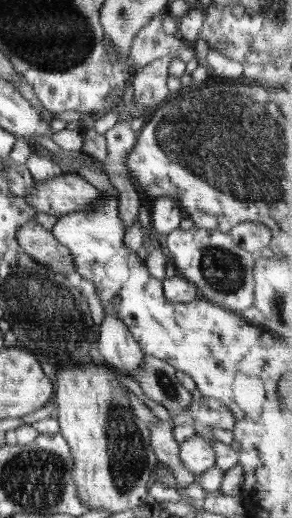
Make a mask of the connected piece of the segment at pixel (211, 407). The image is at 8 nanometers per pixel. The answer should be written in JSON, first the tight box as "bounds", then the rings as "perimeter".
{"bounds":[188,396,236,430],"perimeter":[[[202,396],[196,401],[192,400],[188,414],[192,416],[198,428],[205,430],[213,428],[233,430],[236,425],[236,420],[228,407],[213,397]]]}

